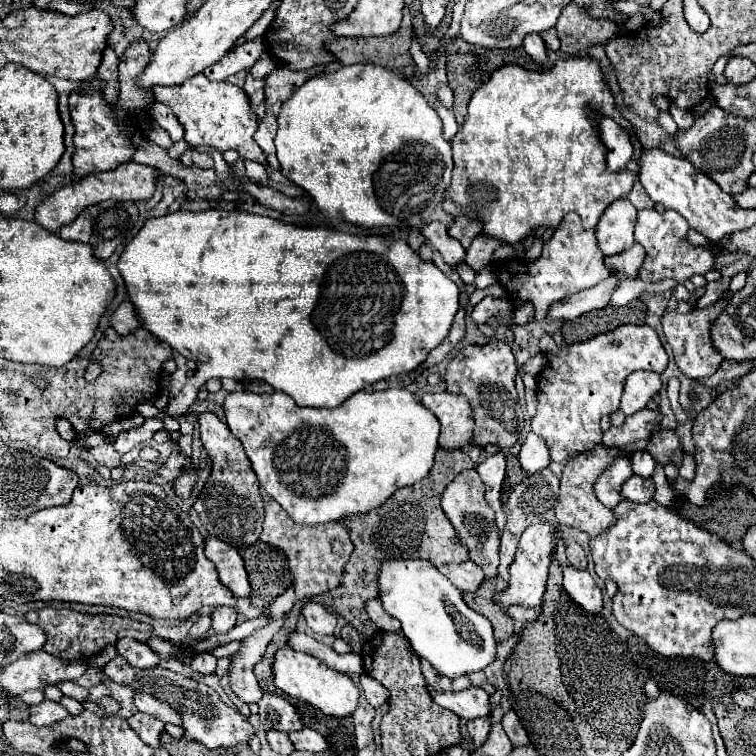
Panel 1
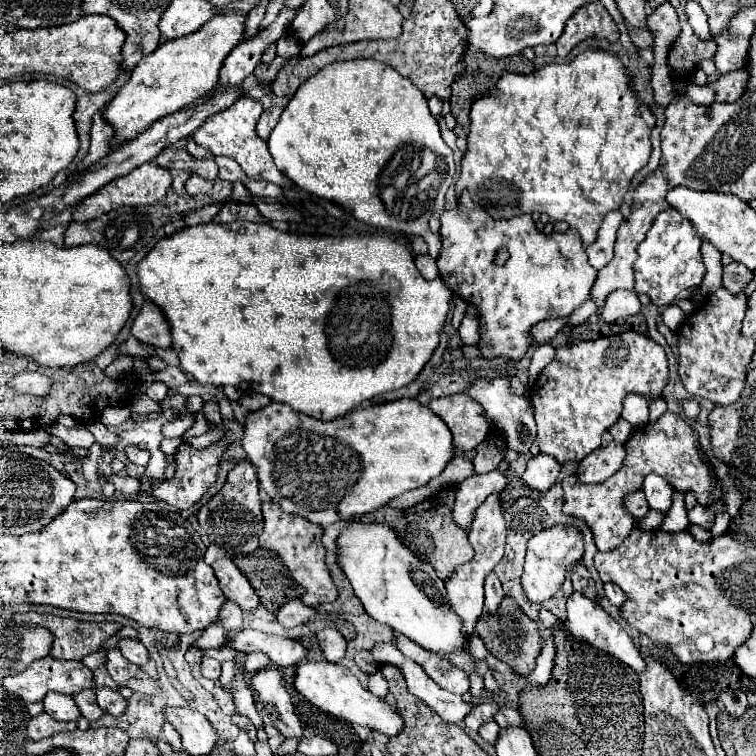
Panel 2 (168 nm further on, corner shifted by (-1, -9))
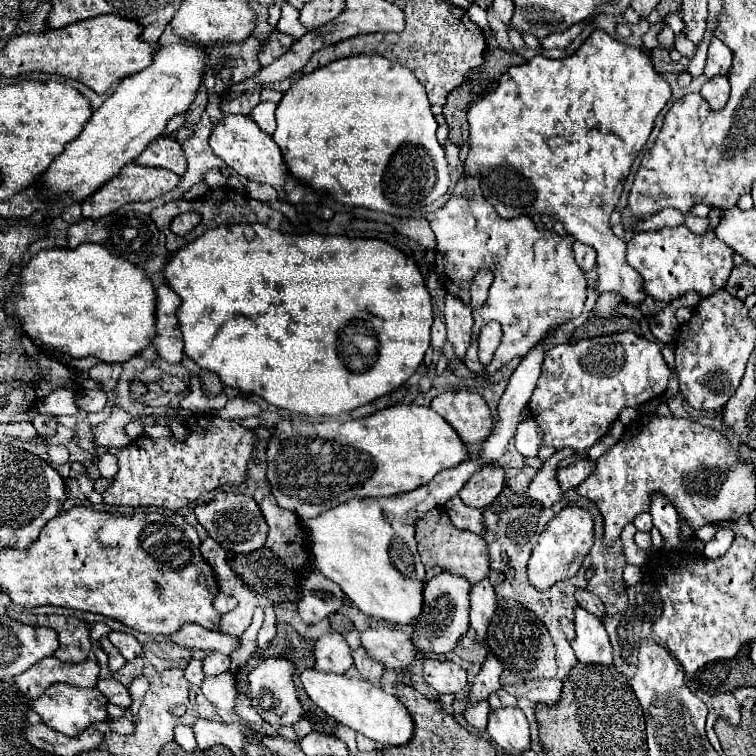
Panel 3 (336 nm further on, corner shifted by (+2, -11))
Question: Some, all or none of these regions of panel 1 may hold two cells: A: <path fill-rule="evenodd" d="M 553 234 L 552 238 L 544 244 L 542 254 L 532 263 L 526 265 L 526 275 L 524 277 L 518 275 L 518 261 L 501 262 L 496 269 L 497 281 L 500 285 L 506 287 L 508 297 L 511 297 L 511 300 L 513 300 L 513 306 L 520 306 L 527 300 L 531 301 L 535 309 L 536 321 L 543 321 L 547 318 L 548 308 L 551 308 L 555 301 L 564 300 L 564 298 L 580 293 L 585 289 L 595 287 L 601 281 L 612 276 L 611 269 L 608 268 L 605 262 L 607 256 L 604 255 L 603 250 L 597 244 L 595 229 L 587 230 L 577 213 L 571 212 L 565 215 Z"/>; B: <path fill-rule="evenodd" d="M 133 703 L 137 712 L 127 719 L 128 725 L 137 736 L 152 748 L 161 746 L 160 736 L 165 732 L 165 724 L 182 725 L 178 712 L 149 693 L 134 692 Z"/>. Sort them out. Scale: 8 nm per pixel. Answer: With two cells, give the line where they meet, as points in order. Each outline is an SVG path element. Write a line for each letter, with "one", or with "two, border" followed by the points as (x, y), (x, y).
A: one
B: two, border (137, 712), (151, 714), (165, 723)

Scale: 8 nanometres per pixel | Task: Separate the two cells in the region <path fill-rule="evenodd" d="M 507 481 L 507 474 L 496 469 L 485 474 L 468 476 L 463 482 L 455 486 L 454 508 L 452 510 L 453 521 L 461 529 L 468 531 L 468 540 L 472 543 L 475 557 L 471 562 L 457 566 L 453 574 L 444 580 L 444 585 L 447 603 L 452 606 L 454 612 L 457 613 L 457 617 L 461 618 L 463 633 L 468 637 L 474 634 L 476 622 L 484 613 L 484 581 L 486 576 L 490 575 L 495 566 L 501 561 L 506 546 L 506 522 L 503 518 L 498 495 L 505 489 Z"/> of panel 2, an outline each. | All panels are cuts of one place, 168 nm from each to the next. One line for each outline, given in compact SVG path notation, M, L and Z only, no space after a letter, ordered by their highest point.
M497 469L465 478L455 486L453 521L461 529L468 531L476 508L492 494L499 495L505 489L507 481L507 474Z
M492 494L473 513L473 521L468 530L468 540L472 543L475 557L471 562L457 566L453 574L444 580L446 598L457 617L461 618L463 633L470 637L474 634L479 617L484 613L484 581L499 564L506 546L506 522L503 518L500 497Z

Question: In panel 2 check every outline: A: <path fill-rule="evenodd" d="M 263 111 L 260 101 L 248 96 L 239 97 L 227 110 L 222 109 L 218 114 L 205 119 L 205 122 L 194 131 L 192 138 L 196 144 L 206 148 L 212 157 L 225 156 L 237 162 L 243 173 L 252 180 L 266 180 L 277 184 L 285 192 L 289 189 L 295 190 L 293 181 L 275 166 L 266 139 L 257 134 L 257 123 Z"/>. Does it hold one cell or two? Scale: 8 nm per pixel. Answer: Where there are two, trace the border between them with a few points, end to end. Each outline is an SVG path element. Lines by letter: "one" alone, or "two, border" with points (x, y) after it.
A: one

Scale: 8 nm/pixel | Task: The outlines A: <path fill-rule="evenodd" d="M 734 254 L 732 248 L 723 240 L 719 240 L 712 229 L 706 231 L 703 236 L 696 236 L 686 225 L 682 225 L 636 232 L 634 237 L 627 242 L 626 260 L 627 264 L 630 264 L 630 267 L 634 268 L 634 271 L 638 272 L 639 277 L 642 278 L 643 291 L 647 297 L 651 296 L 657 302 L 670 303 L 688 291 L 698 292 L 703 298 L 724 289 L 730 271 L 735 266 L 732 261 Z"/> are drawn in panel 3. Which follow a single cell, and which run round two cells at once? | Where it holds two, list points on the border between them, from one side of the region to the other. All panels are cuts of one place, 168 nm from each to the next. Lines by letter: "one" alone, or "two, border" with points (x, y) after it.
A: one

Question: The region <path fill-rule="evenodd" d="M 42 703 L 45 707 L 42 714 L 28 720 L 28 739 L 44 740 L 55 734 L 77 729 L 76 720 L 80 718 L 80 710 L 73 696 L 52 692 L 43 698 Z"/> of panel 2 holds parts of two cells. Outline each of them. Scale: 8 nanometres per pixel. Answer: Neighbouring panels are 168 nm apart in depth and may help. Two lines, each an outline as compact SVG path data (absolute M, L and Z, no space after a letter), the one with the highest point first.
M58 692L48 693L42 700L44 712L58 722L76 722L80 710L73 696Z
M44 711L34 718L30 717L26 734L28 739L38 741L64 732L72 732L77 729L76 722L58 722Z

